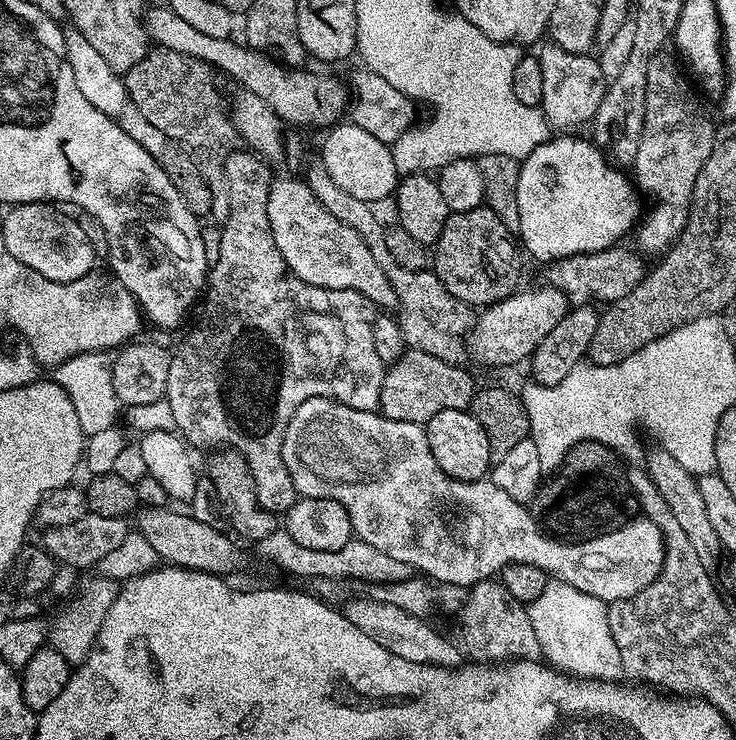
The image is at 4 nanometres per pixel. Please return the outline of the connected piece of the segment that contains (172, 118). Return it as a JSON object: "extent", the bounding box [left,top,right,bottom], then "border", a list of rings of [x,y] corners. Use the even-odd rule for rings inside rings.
{"extent":[123,47,238,222],"border":[[[153,47],[130,71],[123,73],[127,99],[142,112],[143,117],[162,130],[169,141],[175,142],[179,147],[188,149],[192,153],[198,170],[204,172],[206,182],[211,186],[213,193],[211,219],[223,222],[228,216],[228,194],[224,187],[224,163],[228,155],[234,151],[238,137],[236,127],[232,124],[229,105],[226,96],[220,93],[216,85],[217,73],[212,65],[202,62],[198,58],[190,58],[186,54],[178,54],[174,50]]]}

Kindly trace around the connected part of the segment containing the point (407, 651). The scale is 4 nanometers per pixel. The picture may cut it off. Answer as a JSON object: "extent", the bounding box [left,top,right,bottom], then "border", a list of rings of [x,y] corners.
{"extent":[342,598,462,668],"border":[[[352,598],[343,605],[342,611],[345,618],[354,622],[362,634],[374,638],[390,654],[398,654],[398,658],[406,658],[406,662],[418,662],[419,664],[433,664],[439,668],[458,668],[461,667],[462,652],[456,648],[440,632],[435,632],[426,621],[415,612],[407,612],[398,606],[390,606],[386,602],[372,601],[367,598]]]}

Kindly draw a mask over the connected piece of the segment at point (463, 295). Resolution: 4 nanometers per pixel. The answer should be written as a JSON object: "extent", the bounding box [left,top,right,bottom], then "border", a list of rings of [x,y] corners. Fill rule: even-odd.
{"extent":[434,206,519,306],"border":[[[481,206],[453,212],[446,218],[446,226],[442,226],[442,234],[434,245],[434,271],[455,300],[469,306],[487,306],[505,300],[517,291],[519,255],[514,233],[506,230],[505,223],[498,218],[498,214],[494,214],[494,210]]]}

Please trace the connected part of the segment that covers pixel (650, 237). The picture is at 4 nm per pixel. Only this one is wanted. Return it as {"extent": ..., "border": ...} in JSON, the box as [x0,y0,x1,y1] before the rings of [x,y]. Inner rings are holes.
{"extent":[634,54,717,254],"border":[[[661,54],[650,58],[650,66],[646,70],[646,118],[642,126],[642,142],[638,142],[634,180],[641,193],[652,192],[656,205],[649,212],[647,209],[635,233],[640,243],[639,251],[644,254],[667,253],[684,233],[694,182],[698,182],[698,170],[702,170],[706,158],[710,158],[717,134],[707,110],[684,81],[685,73],[677,57],[672,56]]]}

